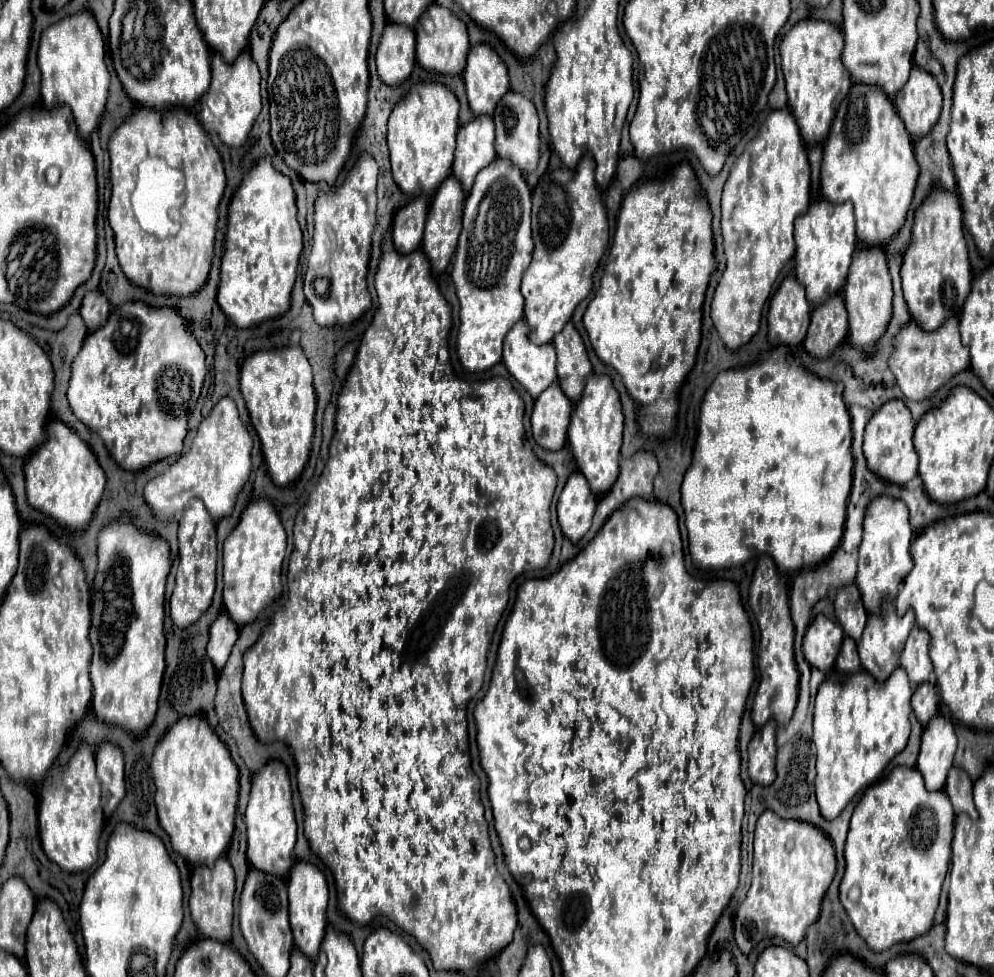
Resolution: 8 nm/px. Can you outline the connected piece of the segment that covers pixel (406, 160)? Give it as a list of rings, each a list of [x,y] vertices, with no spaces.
[[[418,83],[402,97],[388,121],[388,147],[392,175],[406,195],[430,195],[450,175],[454,141],[458,133],[458,99],[440,83]]]

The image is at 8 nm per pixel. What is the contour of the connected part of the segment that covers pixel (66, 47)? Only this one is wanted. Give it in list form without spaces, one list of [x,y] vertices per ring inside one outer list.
[[[88,11],[64,17],[60,23],[50,25],[40,39],[38,67],[42,71],[42,101],[44,107],[68,105],[72,109],[78,135],[88,139],[98,127],[110,89],[110,73],[104,61],[104,37],[96,19]]]

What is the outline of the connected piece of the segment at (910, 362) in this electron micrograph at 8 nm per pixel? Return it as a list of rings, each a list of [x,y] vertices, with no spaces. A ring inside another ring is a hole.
[[[908,323],[896,337],[896,351],[890,357],[890,369],[896,375],[898,387],[912,401],[932,397],[954,375],[968,369],[970,357],[960,341],[958,323],[942,323],[936,331],[922,331],[916,323]]]

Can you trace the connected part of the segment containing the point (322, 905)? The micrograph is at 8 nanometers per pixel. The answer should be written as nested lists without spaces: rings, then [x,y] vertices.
[[[296,861],[288,875],[288,901],[290,901],[290,925],[294,933],[294,947],[308,959],[316,959],[320,943],[326,933],[326,905],[328,905],[328,885],[320,869],[310,863]]]

